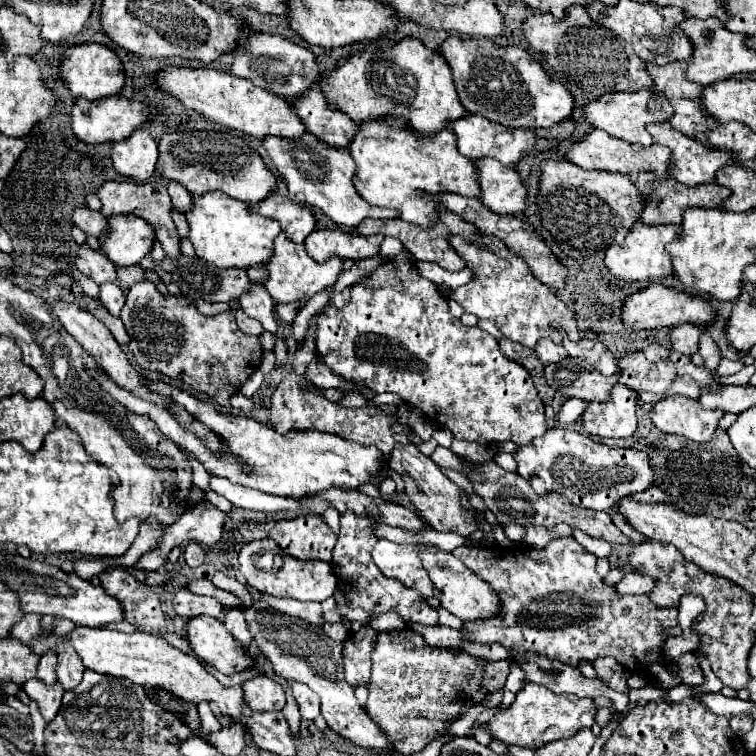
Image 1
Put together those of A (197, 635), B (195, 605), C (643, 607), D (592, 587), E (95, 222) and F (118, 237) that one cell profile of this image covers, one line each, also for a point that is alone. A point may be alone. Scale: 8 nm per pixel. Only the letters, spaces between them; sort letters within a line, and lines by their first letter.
A
B
C D
E
F

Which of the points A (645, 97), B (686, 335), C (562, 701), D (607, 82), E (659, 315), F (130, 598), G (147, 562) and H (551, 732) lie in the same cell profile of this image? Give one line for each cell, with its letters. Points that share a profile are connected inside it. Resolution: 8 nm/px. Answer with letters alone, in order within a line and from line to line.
A
B
C H
D
E
F
G

